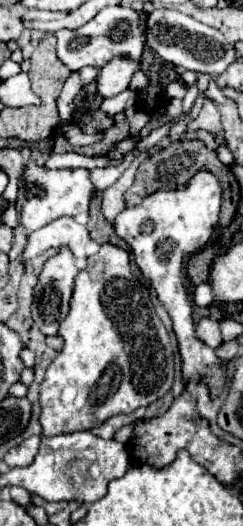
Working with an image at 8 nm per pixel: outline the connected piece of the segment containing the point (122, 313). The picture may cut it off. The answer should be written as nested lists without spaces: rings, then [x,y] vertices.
[[[103,245],[97,255],[89,257],[87,267],[77,275],[71,309],[59,327],[59,335],[63,337],[65,345],[47,367],[45,379],[39,387],[39,423],[45,437],[89,431],[115,415],[129,415],[135,409],[147,407],[169,393],[173,383],[171,341],[153,309],[149,291],[133,277],[129,267],[129,253],[125,249]]]

